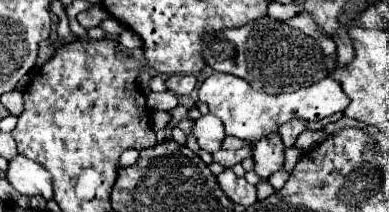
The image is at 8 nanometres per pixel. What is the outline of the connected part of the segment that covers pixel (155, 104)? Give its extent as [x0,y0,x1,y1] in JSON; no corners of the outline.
[149,90,177,110]

